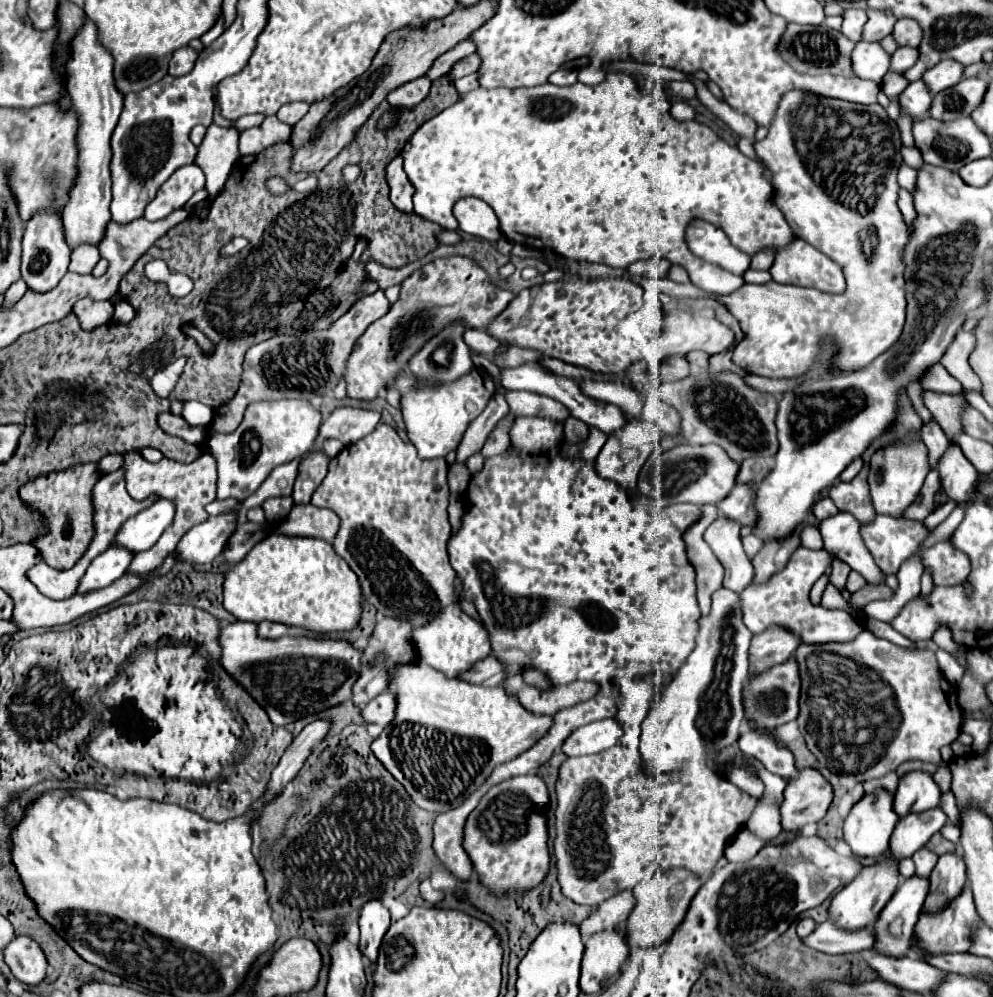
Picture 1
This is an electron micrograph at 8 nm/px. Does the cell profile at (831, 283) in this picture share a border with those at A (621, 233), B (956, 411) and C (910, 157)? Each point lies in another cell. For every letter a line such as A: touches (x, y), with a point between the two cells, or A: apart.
A: touches (787, 244)
B: apart
C: apart

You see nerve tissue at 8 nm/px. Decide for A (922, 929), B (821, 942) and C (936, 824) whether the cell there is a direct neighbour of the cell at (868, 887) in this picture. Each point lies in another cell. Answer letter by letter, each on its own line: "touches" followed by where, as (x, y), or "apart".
A: apart
B: touches (845, 929)
C: touches (893, 856)

